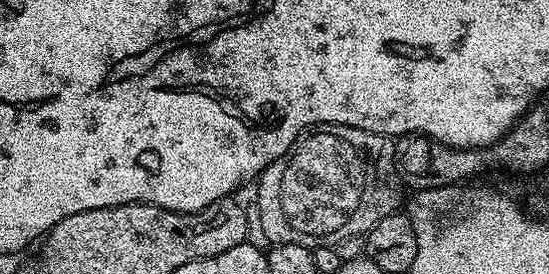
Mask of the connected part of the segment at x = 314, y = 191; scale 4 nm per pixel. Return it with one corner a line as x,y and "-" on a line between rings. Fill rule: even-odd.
320,123
317,127
309,127
299,136
291,150
285,152
277,161
273,161
266,167
257,180
259,186
259,227
263,235
272,244
292,243
293,245
305,245
312,249
317,247
330,247
339,243
345,237
354,235
366,236
367,232
381,221
381,217
389,217
400,210
399,202
403,199
399,170
395,167
395,145
388,136
369,133
365,129
357,129
349,125
337,125
336,123

